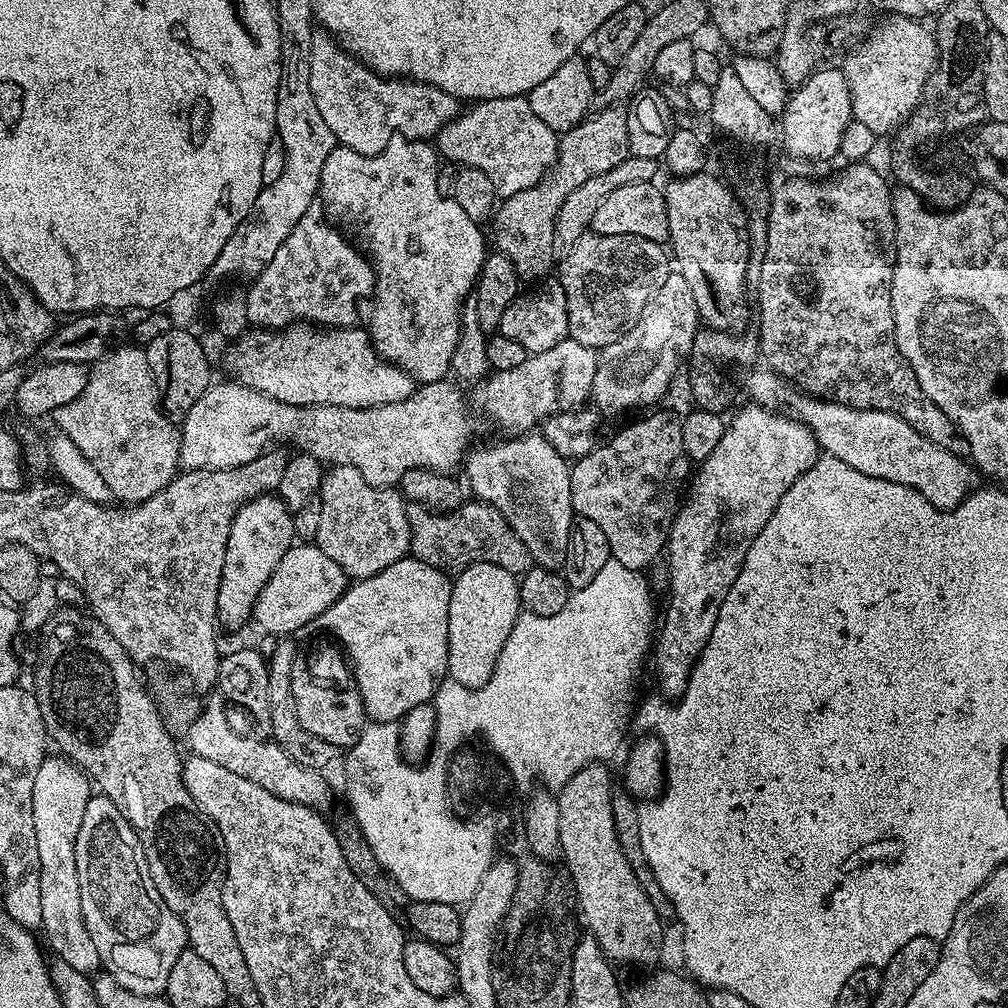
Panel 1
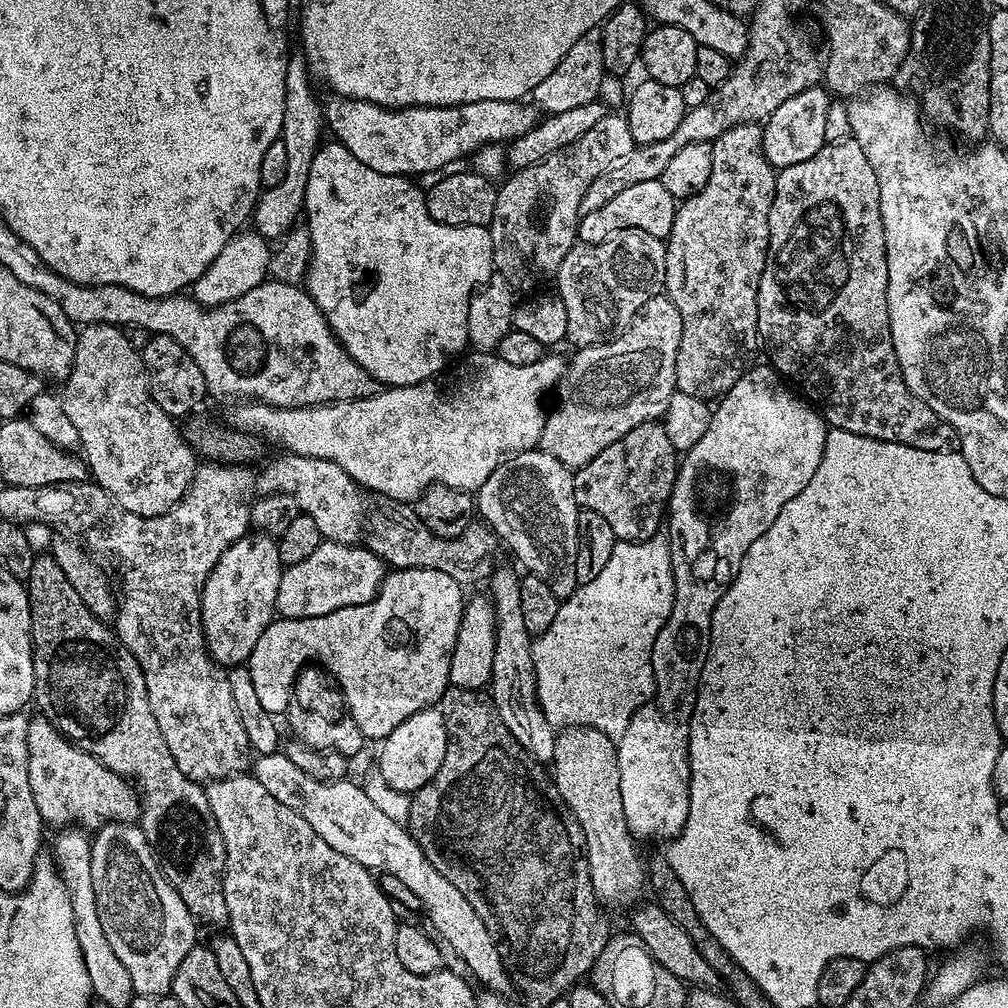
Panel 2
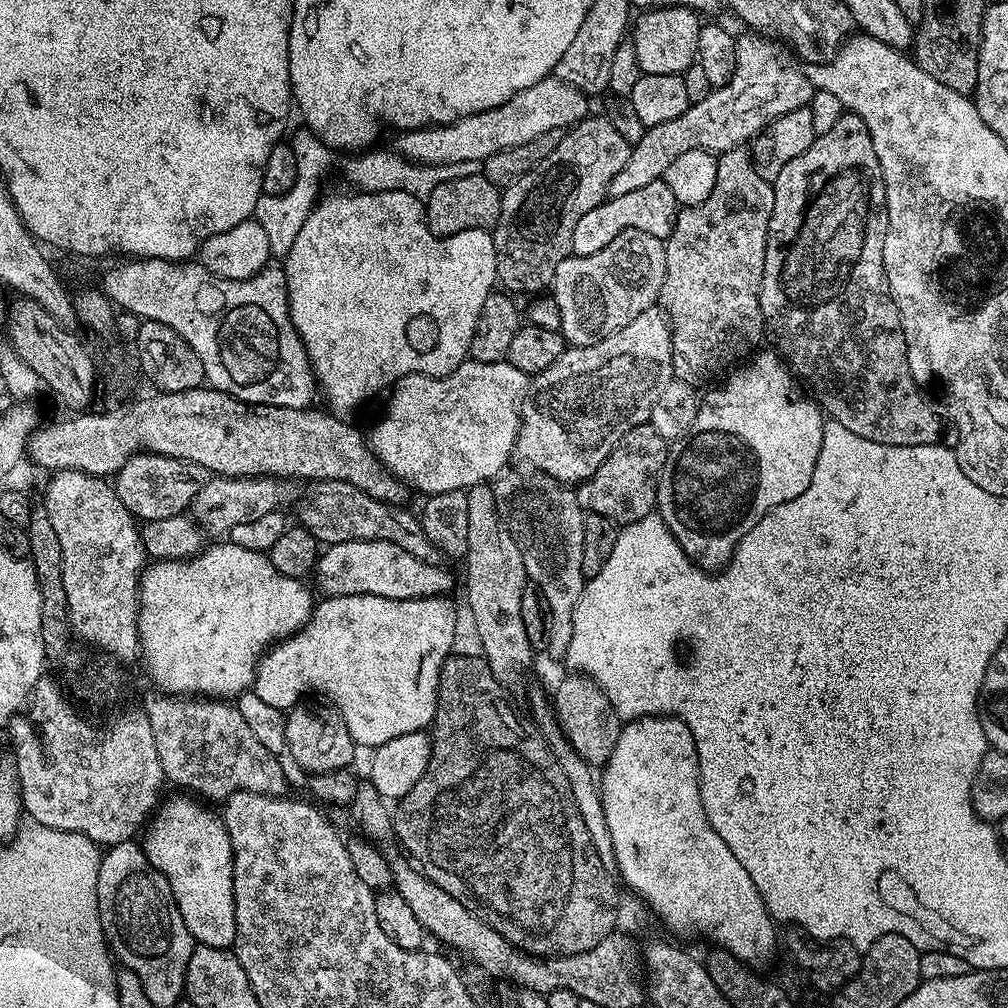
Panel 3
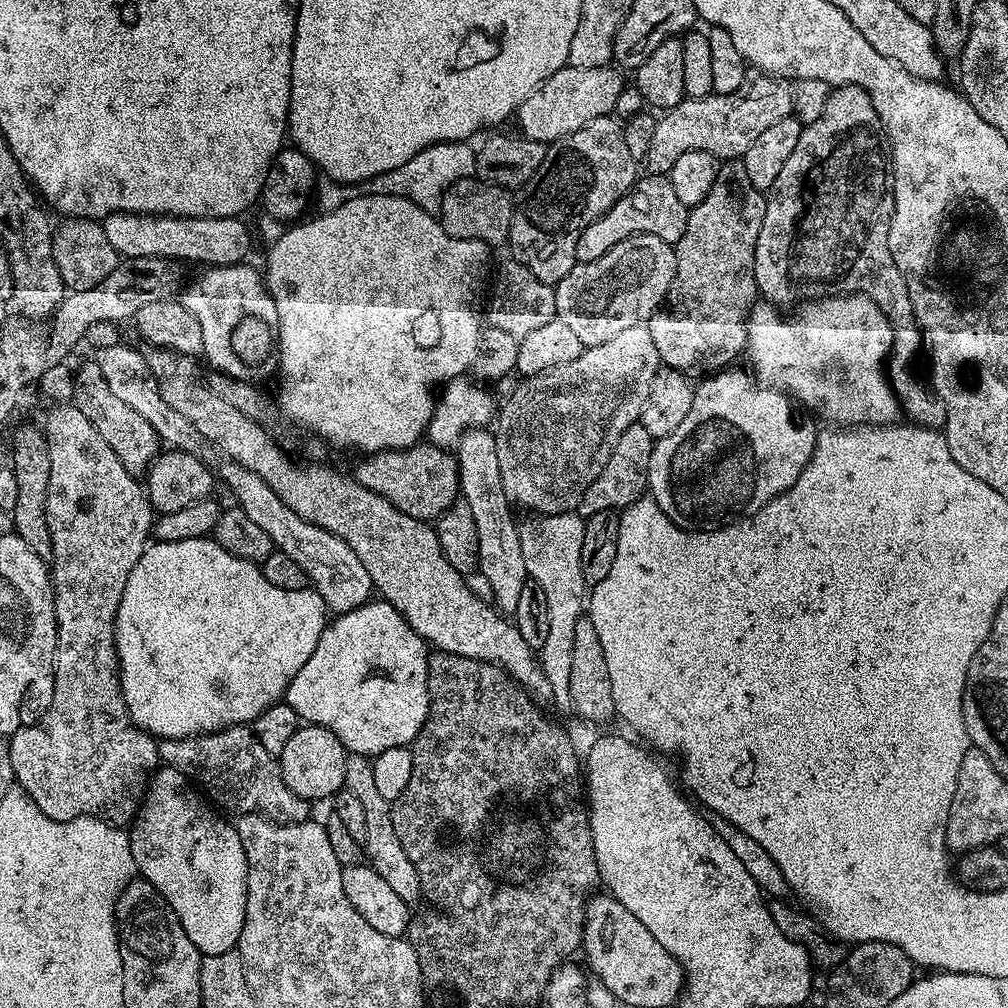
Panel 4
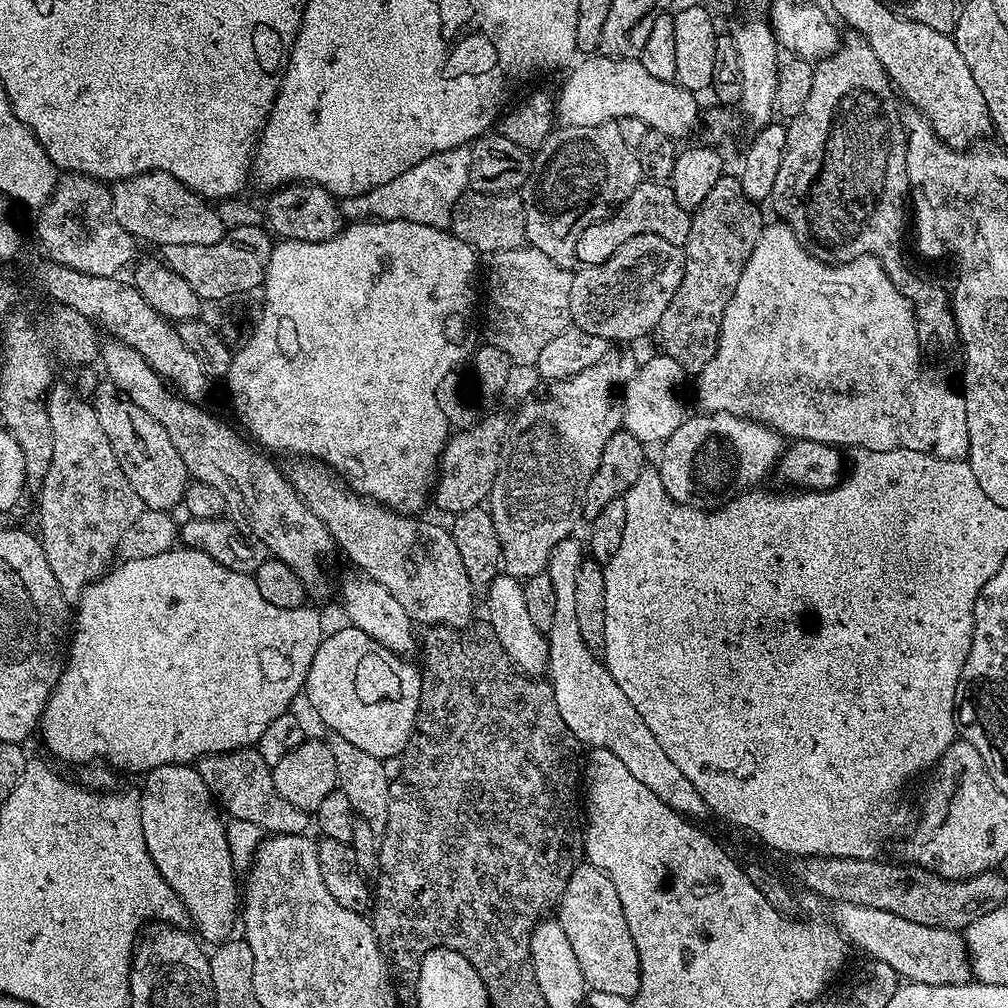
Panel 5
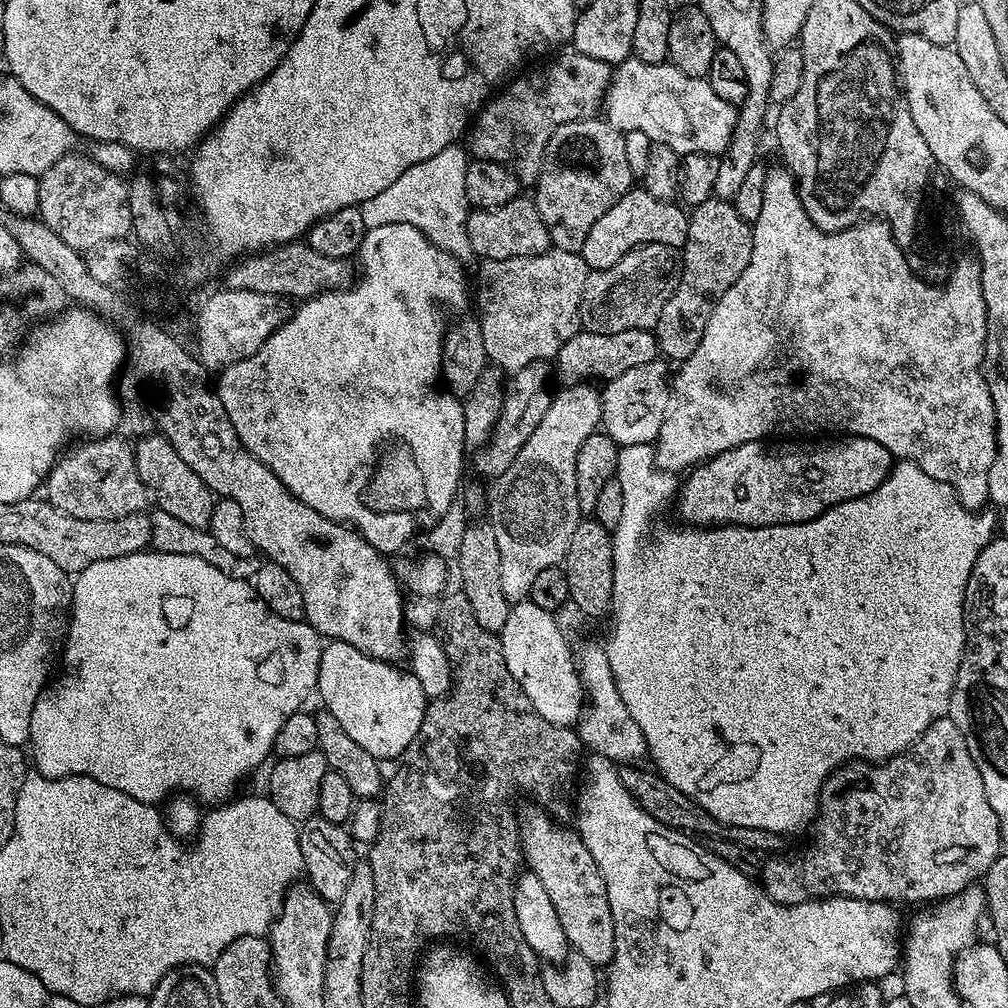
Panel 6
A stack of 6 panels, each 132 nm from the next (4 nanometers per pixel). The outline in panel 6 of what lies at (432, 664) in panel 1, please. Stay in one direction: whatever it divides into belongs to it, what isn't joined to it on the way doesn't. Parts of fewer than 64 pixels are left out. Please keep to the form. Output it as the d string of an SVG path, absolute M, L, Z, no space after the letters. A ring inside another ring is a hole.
M334 640L323 645L320 654L320 669L318 670L318 696L324 699L323 707L342 725L342 730L362 746L362 750L370 750L370 754L377 760L397 759L410 742L414 742L414 734L418 734L418 726L422 726L426 697L422 686L418 686L418 678L412 676L411 671L387 660L375 660L362 650L354 650L354 646Z

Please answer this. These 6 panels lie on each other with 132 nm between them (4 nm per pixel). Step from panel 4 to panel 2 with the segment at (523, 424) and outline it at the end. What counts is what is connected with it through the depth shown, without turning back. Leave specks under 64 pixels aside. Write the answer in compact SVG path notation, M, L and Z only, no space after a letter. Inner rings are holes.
M661 294L643 304L636 319L622 335L604 344L579 349L575 353L577 356L567 361L560 383L554 389L556 409L553 412L551 409L544 419L539 451L554 454L558 462L575 470L590 462L590 458L598 458L606 446L618 442L622 434L630 434L634 426L642 426L648 420L659 421L676 391L676 363L681 342L682 314L678 314L678 306L674 306L667 295Z

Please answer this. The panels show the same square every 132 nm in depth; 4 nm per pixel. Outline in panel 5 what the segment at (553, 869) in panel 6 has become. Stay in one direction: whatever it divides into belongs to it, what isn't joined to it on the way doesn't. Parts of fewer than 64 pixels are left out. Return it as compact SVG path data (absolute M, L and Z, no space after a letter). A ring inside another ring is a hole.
M581 862L574 874L570 874L566 890L562 890L558 919L578 958L578 966L582 966L584 983L591 991L593 988L604 996L625 998L636 995L640 985L638 952L630 934L630 926L626 926L622 902L618 902L618 890L614 890L614 882L610 882L606 873L593 864Z

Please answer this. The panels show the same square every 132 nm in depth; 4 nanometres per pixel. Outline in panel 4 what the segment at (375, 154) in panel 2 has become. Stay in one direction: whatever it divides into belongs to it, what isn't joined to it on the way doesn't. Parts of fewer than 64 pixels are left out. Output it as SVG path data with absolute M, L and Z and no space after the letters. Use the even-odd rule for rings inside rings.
M565 66L562 70L558 70L553 76L542 81L530 94L530 98L526 98L526 102L522 102L522 106L516 109L514 120L520 123L519 135L523 136L525 140L537 140L547 146L553 140L562 138L566 134L574 134L574 130L582 130L582 126L586 126L586 122L594 122L594 118L609 115L616 107L616 99L621 88L626 84L626 80L623 80L619 74L621 75L612 66L606 68L569 68Z

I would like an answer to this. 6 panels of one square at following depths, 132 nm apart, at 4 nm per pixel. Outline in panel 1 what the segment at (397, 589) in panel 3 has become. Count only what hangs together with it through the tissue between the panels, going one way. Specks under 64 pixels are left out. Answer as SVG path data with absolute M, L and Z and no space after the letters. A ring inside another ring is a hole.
M293 543L292 547L286 550L286 554L282 554L282 562L278 562L270 582L266 582L266 586L261 590L258 599L256 599L254 609L255 623L258 622L266 631L273 632L273 637L291 637L296 634L292 632L306 627L307 624L311 625L316 617L321 616L344 593L344 589L349 587L349 584L349 577L344 575L342 566L338 566L338 562L334 562L334 558L326 558L326 554L322 554L322 550L315 543Z

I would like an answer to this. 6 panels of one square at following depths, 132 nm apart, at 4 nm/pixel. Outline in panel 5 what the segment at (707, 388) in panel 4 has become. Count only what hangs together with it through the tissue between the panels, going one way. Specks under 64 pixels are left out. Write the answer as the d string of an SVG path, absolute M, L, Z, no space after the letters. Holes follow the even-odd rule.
M725 412L699 415L689 415L678 430L663 441L658 471L666 494L670 494L674 502L711 510L759 485L756 483L779 464L786 440L772 428L757 420L747 420L745 416Z

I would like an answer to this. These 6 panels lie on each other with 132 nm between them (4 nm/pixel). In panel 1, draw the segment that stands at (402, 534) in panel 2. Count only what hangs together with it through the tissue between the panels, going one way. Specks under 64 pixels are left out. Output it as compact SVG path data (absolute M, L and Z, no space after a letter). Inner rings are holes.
M473 498L455 512L434 512L421 504L409 503L408 517L412 531L411 555L430 566L460 570L469 564L493 563L515 574L523 574L533 567L532 555L522 538L514 534L497 508L483 500Z

